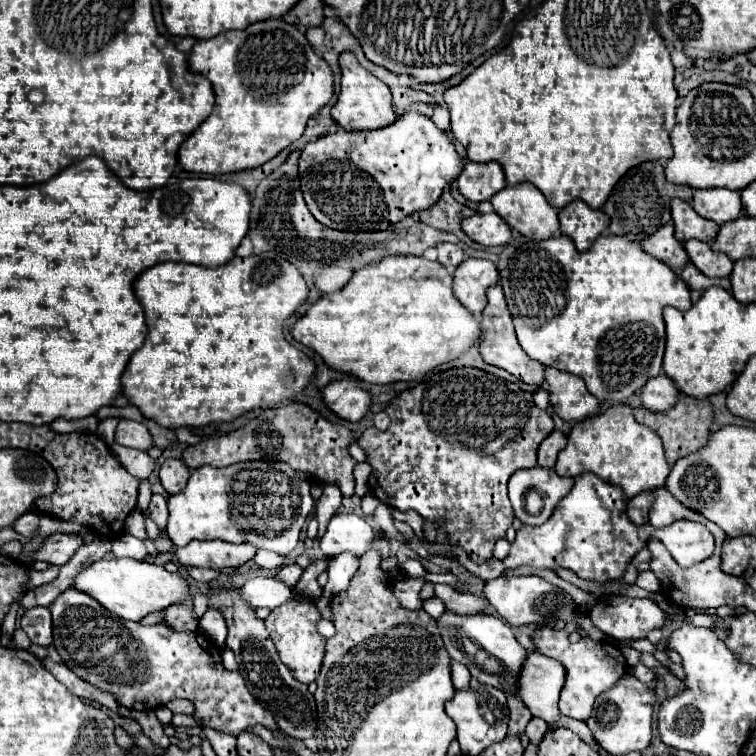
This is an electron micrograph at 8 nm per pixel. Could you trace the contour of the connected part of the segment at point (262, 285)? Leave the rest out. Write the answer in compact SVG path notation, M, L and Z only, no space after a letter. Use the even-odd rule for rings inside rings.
M258 254L232 258L218 268L162 262L138 276L134 282L134 294L146 312L148 336L122 374L124 394L146 418L164 428L232 422L254 408L270 408L292 398L292 394L302 392L314 378L314 362L284 338L284 322L310 294L304 276L288 260Z

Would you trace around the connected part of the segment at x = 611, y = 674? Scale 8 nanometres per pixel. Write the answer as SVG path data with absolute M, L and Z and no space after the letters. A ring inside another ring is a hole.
M542 628L534 634L534 644L540 654L556 658L566 666L566 684L560 694L560 712L576 720L586 720L592 712L594 698L616 686L616 682L626 674L626 658L622 656L620 648L608 642L594 642L588 636L582 636L572 644L566 630Z

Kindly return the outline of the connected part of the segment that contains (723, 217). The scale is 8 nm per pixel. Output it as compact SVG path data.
M728 188L694 190L692 208L708 220L724 224L724 222L730 222L742 214L740 192L728 190Z

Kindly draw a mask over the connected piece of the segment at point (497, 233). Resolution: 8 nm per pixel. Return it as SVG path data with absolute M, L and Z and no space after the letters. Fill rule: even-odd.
M496 212L474 214L462 220L462 230L482 246L506 246L512 242L512 230Z

